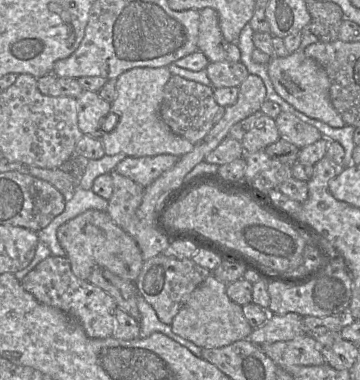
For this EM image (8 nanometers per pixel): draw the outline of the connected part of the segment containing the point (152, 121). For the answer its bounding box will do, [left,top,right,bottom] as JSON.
[100,67,194,157]

